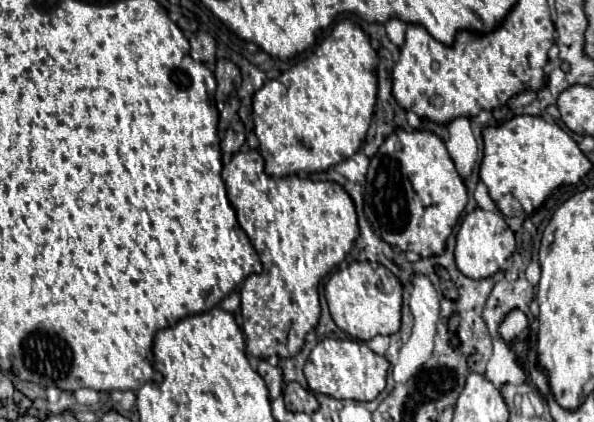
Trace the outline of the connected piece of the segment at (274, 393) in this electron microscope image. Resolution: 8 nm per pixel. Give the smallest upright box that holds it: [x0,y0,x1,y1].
[257,360,283,400]

